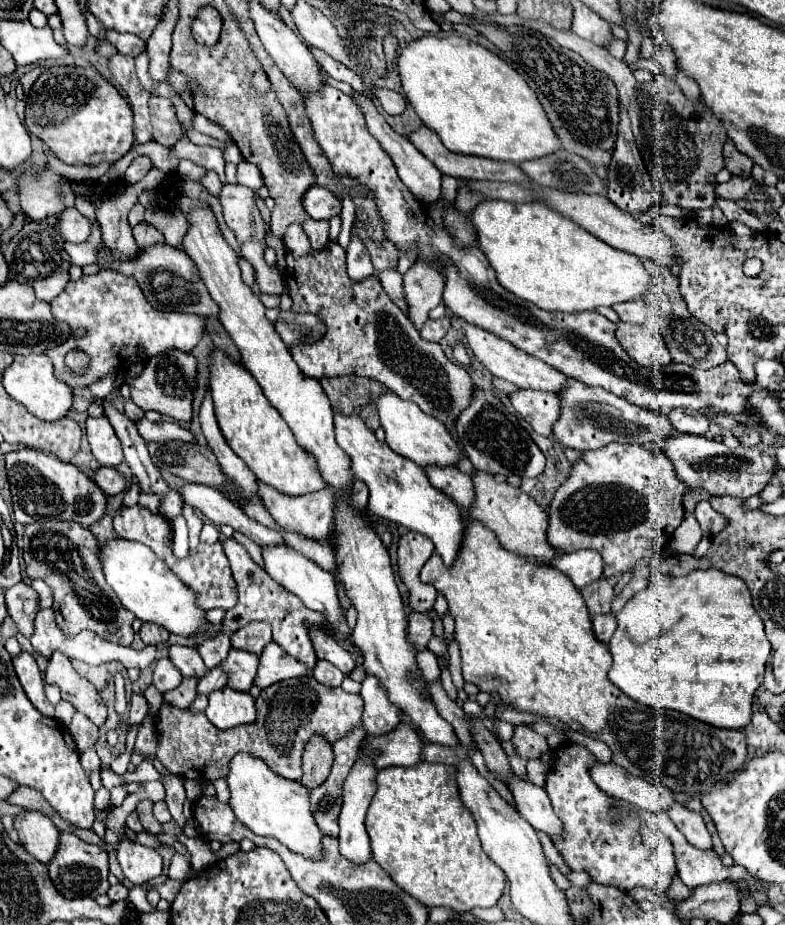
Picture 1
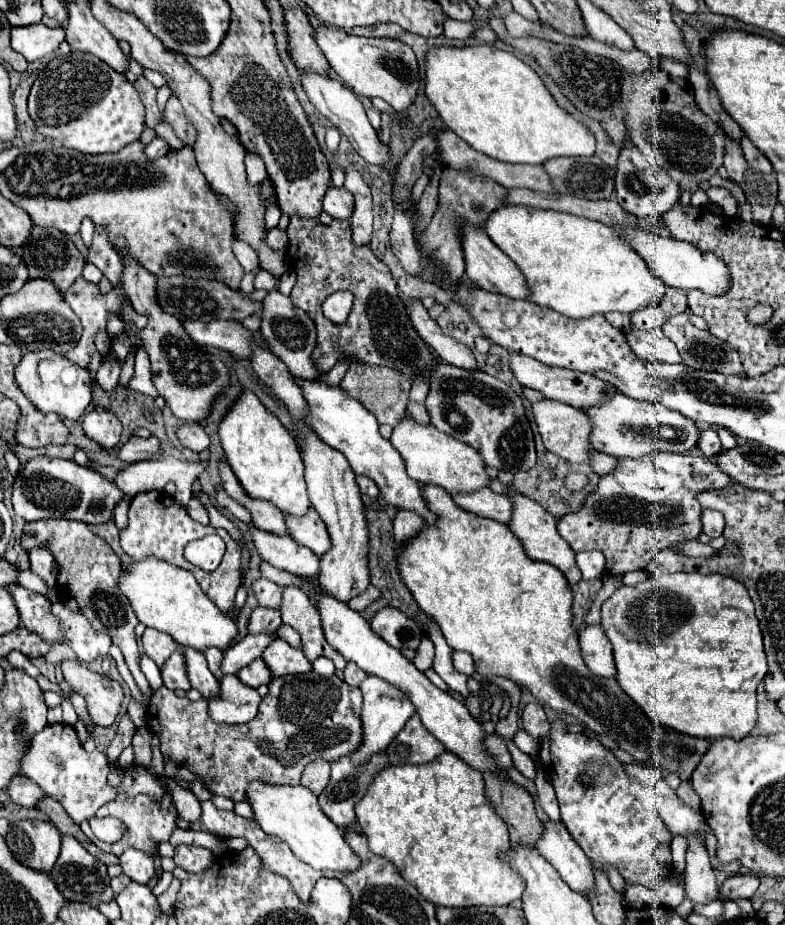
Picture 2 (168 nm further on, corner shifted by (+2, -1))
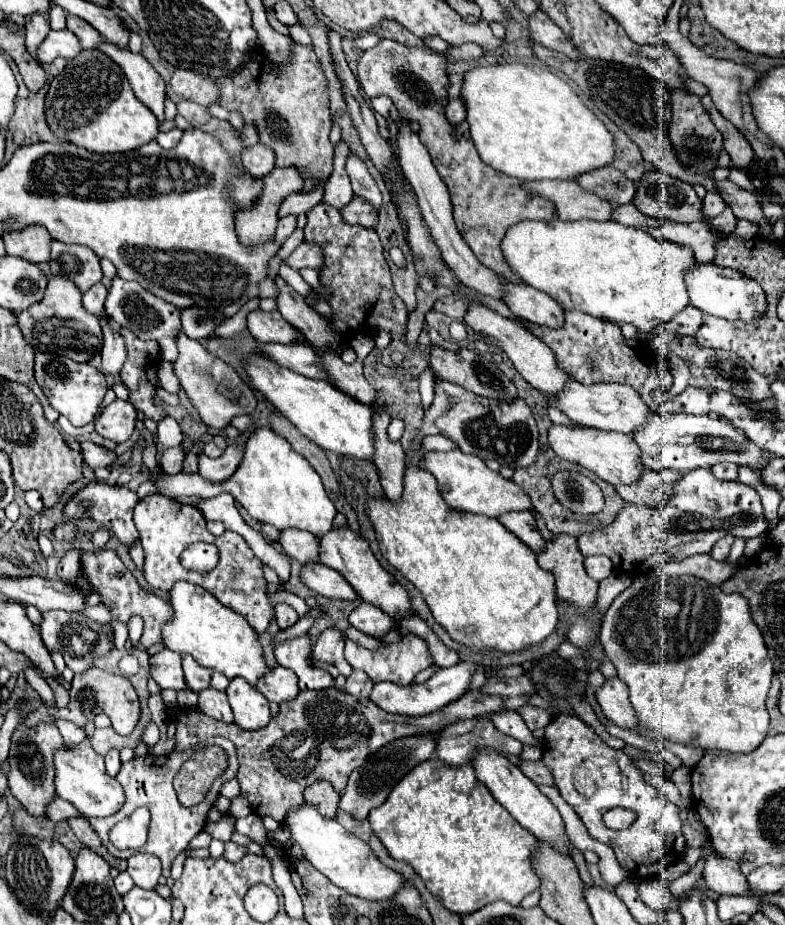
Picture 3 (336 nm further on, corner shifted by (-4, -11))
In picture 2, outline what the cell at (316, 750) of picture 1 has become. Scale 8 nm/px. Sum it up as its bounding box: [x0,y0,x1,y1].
[301,761,331,795]

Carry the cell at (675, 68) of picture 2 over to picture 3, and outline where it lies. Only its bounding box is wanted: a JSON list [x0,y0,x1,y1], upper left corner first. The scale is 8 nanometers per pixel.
[701,95,753,169]

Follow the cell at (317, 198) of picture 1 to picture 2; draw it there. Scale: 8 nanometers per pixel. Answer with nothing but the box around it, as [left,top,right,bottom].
[323,187,355,219]

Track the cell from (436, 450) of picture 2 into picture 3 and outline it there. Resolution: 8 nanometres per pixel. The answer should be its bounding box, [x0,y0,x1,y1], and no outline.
[421,449,533,517]

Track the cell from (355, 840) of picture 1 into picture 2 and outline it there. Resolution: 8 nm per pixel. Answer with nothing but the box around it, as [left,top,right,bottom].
[349,675,415,767]

